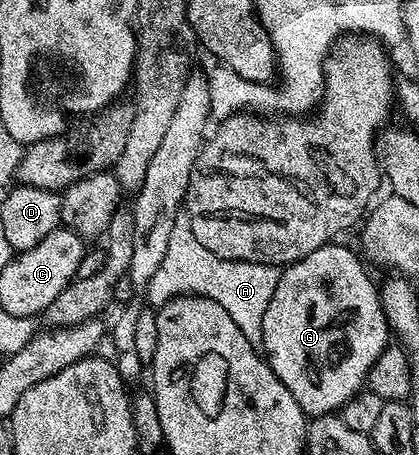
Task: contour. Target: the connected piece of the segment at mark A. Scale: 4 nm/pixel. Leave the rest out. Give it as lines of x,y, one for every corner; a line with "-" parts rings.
180,214
175,219
173,234
169,234
169,250
165,250
165,262
157,266
157,272
148,282
145,295
152,309
159,309
175,296
190,294
204,296
217,302
227,311
229,318
237,322
241,334
249,342
259,346
263,343
261,322
265,322
265,310
269,307
269,298
277,290
281,268
277,264
250,264
244,260
226,260
205,250
191,229
191,217

